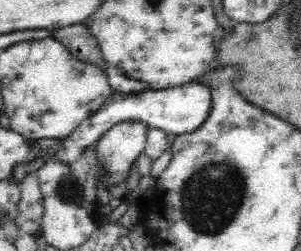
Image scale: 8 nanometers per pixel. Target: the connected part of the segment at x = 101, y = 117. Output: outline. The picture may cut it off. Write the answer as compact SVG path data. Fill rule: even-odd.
M191 82L181 86L171 86L163 90L143 90L143 92L112 92L111 96L105 100L101 108L93 116L81 122L81 126L71 133L67 138L61 139L61 146L56 150L56 158L61 162L70 165L82 156L83 150L93 142L98 141L113 126L121 122L141 122L148 128L157 128L176 135L182 133L193 133L208 118L209 115L209 89L200 82Z

